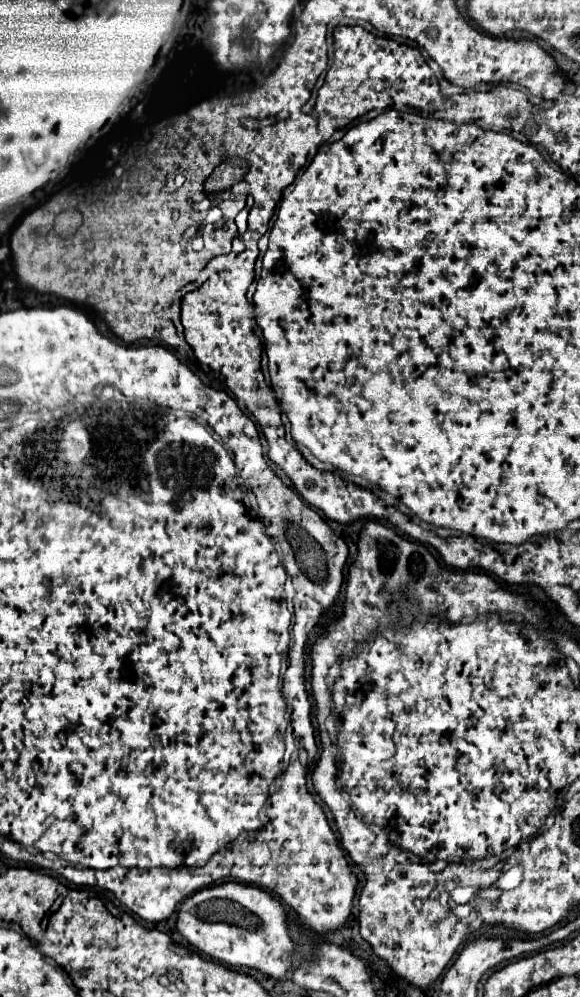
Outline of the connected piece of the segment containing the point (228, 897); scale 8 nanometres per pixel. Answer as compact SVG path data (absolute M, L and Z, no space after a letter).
M235 881L202 888L188 897L178 909L176 931L212 959L232 967L252 967L274 979L288 973L290 957L296 951L282 903L258 887Z

